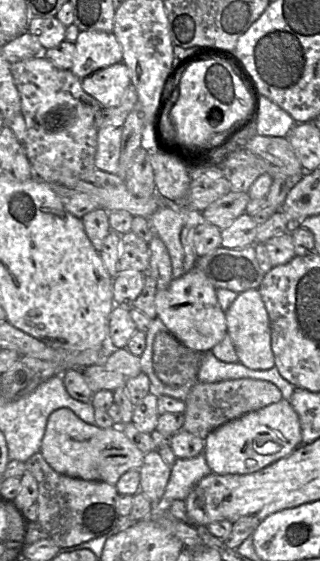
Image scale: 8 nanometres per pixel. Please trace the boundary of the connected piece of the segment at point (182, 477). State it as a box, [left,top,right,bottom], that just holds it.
[160,454,211,505]

